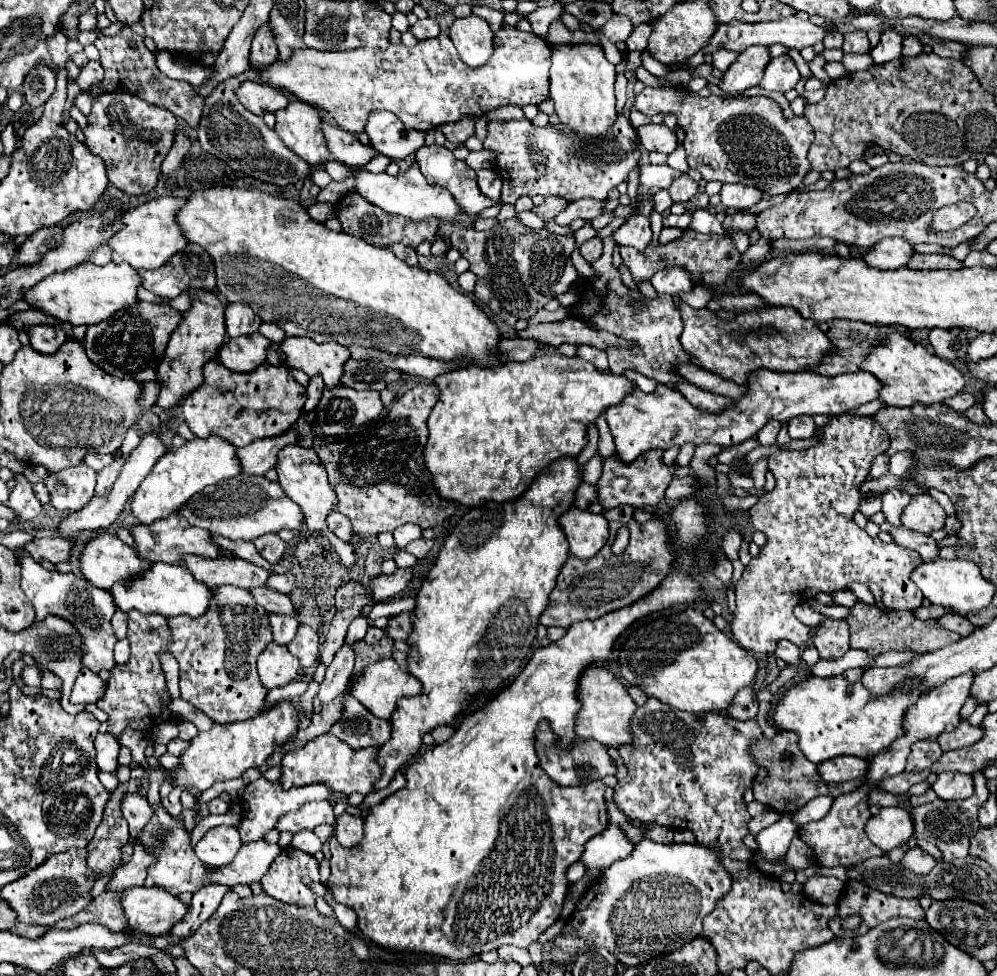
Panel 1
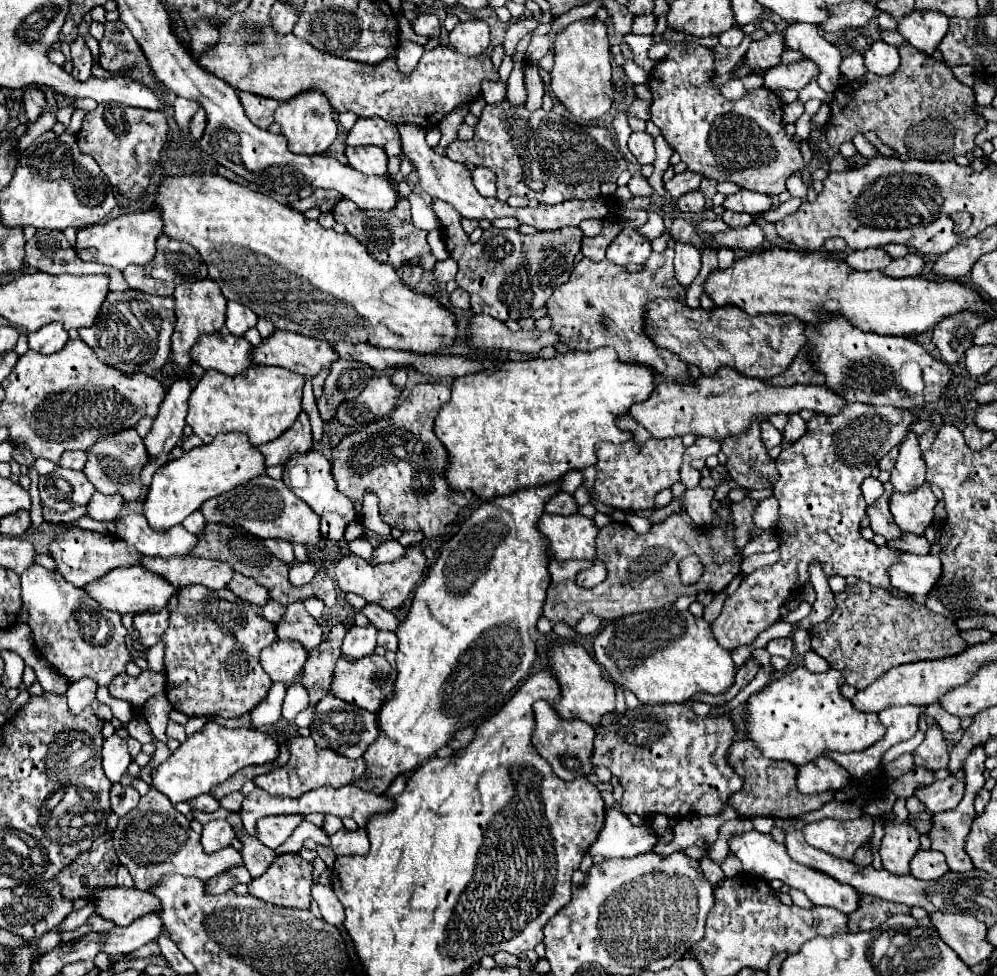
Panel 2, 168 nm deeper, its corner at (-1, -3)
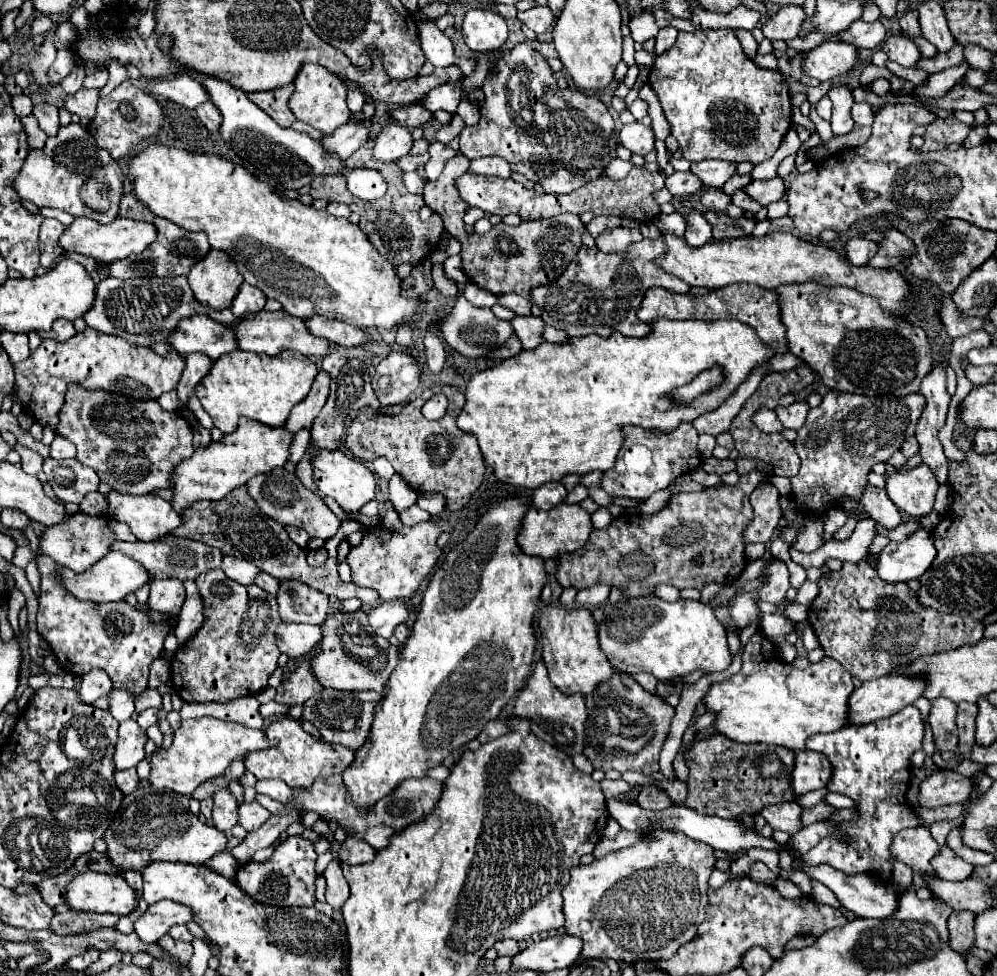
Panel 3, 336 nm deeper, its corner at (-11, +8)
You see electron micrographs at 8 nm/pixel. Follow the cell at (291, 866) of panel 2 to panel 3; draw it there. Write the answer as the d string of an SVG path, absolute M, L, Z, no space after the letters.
M295 835L287 837L275 853L263 863L247 863L237 869L235 883L261 905L275 907L311 907L315 903L315 859L313 843Z

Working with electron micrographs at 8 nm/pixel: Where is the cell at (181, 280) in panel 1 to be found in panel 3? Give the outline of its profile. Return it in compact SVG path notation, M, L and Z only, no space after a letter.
M125 193L121 203L119 203L119 215L135 215L133 219L137 221L147 221L147 223L153 223L155 229L157 229L157 239L147 247L147 251L143 251L141 255L131 255L127 259L121 259L121 261L113 261L107 271L111 277L117 277L117 279L135 279L139 275L157 275L157 277L177 277L177 275L187 275L189 273L189 267L195 265L197 261L201 261L211 245L205 237L205 233L191 233L191 231L185 231L181 227L177 227L175 223L163 219L163 217L157 217L157 215L151 215L147 213L147 209L133 197L133 193Z

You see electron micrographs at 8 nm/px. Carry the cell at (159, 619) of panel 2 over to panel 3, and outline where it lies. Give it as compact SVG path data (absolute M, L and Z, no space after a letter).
M163 579L151 581L151 595L149 595L149 609L153 611L169 611L177 615L185 601L185 587L177 579Z

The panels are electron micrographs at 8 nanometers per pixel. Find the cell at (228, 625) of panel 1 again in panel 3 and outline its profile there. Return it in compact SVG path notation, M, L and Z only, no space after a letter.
M211 569L207 573L201 573L201 577L195 579L199 593L205 603L205 623L197 631L195 637L191 637L171 659L171 681L177 695L189 703L227 703L239 697L255 695L261 689L267 687L269 675L277 669L279 649L275 645L275 629L281 623L281 617L277 613L277 601L271 593L265 593L257 585L239 585L237 581L227 579L227 575L221 569Z

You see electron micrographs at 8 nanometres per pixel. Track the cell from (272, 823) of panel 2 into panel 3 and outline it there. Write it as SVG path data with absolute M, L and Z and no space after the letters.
M241 803L239 805L239 825L245 829L245 831L255 831L259 829L265 821L269 819L269 813L265 807L261 807L259 803L251 803L251 805L245 805Z

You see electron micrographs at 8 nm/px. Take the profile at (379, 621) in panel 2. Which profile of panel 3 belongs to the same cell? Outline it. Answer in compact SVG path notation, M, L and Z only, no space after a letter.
M247 485L233 489L221 501L211 501L211 505L205 511L191 511L187 507L179 515L181 515L181 525L171 531L175 537L201 541L201 543L205 543L209 547L219 549L223 555L235 555L235 557L247 559L257 567L271 567L271 569L263 569L263 571L271 573L277 579L297 577L299 581L305 581L313 589L319 589L321 593L325 593L329 597L335 597L339 601L355 597L359 598L364 605L372 607L381 603L381 597L377 597L375 590L359 587L353 582L342 581L337 575L337 545L343 541L343 537L361 530L362 525L358 521L346 520L342 523L338 532L325 543L329 559L325 561L323 567L315 569L315 567L311 567L307 563L305 549L301 549L301 547L293 545L293 541L289 541L289 535L287 535L285 527L279 525L269 515L259 511L257 503L253 501L253 497L247 491Z

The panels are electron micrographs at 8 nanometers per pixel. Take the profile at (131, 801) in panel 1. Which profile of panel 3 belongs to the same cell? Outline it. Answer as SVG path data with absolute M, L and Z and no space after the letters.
M135 767L116 770L114 774L116 785L119 785L119 789L127 795L127 793L133 793L137 789L137 783L139 783L139 777L137 777L137 771Z

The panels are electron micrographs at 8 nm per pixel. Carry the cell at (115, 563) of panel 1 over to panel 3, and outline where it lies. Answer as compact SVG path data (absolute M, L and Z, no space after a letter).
M75 513L65 521L65 525L55 525L47 527L41 537L39 537L39 551L47 557L51 557L57 565L69 567L73 571L85 571L89 565L99 561L105 553L109 553L109 545L119 539L119 541L133 541L133 535L127 533L127 525L111 521L109 517L89 517L83 513Z

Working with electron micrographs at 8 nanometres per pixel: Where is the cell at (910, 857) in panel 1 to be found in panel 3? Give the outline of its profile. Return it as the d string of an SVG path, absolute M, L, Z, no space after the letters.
M947 845L933 859L933 869L945 881L965 881L973 873L973 865L969 865L961 857L957 857Z

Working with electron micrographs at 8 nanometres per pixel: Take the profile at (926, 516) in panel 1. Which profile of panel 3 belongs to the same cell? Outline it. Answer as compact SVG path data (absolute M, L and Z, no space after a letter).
M919 465L887 475L885 491L903 513L911 517L923 517L933 509L937 479L927 465Z

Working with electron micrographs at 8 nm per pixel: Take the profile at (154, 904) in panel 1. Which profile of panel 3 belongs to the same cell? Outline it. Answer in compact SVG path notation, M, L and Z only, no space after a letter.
M83 871L67 885L65 905L83 913L129 915L137 907L137 897L121 875Z

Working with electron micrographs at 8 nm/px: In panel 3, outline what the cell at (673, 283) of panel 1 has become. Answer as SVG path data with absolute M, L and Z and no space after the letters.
M693 209L687 215L687 229L685 229L685 241L691 247L701 247L707 241L711 241L711 225L707 223L707 219L703 217L703 213L699 209Z

